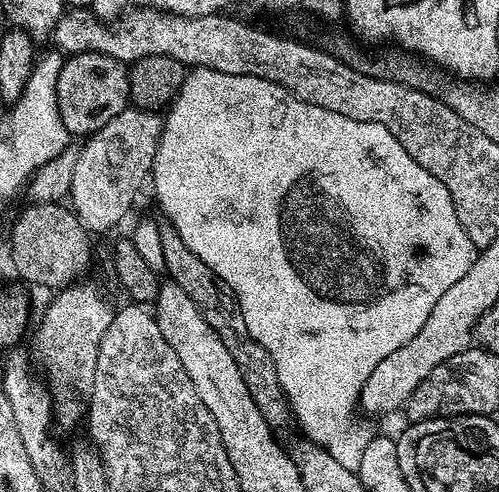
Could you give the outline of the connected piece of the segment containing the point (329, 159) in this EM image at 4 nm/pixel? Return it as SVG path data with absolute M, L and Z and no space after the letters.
M193 67L185 74L182 89L167 108L166 118L164 119L164 132L160 135L160 144L155 157L152 159L150 187L156 190L156 195L160 198L160 205L164 209L164 217L167 222L172 224L172 228L178 233L178 237L182 237L182 241L186 241L186 249L190 249L190 253L197 255L212 271L212 274L224 284L225 288L235 295L238 305L242 309L242 317L246 317L246 329L250 329L250 337L254 337L254 341L258 341L258 345L262 345L262 349L266 349L266 353L270 353L270 357L278 369L278 381L290 401L295 422L297 424L300 422L300 427L304 430L301 432L313 443L318 444L319 447L326 448L330 453L330 457L334 457L334 461L338 461L338 465L346 465L353 469L359 468L362 453L366 453L366 445L371 441L374 434L373 428L352 427L352 410L357 410L360 402L360 391L363 389L364 382L367 380L369 373L384 357L390 356L390 353L401 348L402 345L411 341L411 338L419 333L442 293L446 292L450 285L454 285L470 269L474 258L472 242L470 237L466 237L466 229L462 229L462 221L458 221L458 213L454 213L454 201L450 201L450 193L446 193L446 185L442 185L442 181L438 181L438 177L434 177L434 173L422 169L422 165L418 165L418 161L414 161L414 157L410 157L410 153L406 153L406 149L397 141L394 133L390 133L390 129L382 129L382 125L374 125L366 121L354 121L350 117L342 117L342 113L330 113L330 109L310 105L296 95L290 94L282 85L271 83L262 77L250 77L238 73L220 73L209 67Z

